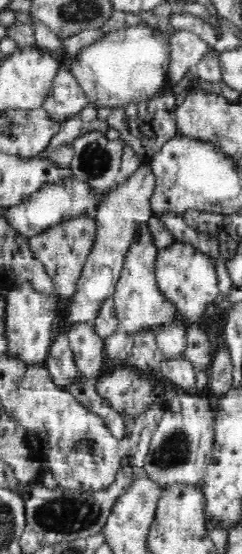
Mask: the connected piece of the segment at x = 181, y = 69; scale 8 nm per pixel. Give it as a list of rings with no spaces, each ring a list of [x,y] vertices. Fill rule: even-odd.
[[[174,30],[171,42],[171,63],[169,63],[168,85],[178,84],[197,63],[215,49],[207,40],[191,30]]]

